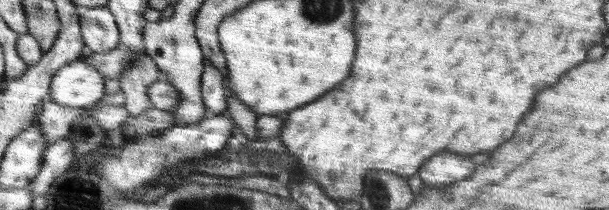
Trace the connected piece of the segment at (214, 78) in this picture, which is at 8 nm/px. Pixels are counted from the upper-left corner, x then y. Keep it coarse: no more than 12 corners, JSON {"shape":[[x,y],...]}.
{"shape":[[204,60],[201,96],[207,115],[227,108],[225,77]]}

